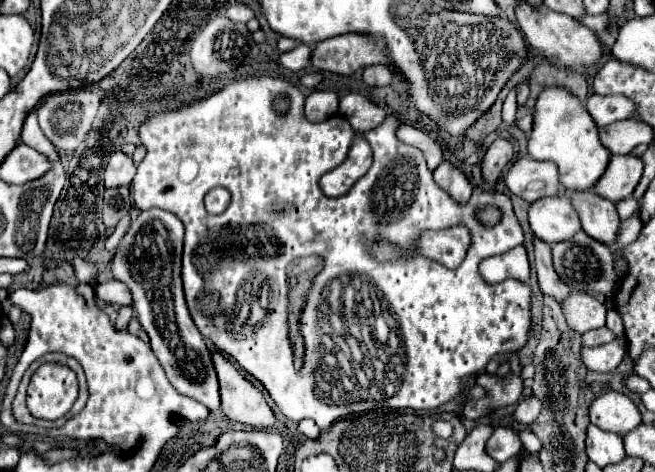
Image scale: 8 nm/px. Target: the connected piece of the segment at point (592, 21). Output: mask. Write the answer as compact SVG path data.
M607 13L597 15L597 17L587 15L587 17L579 19L579 21L581 21L585 27L589 27L589 29L593 29L593 31L597 31L597 33L605 33L605 29L607 29L607 25L609 25L609 15L607 15Z

